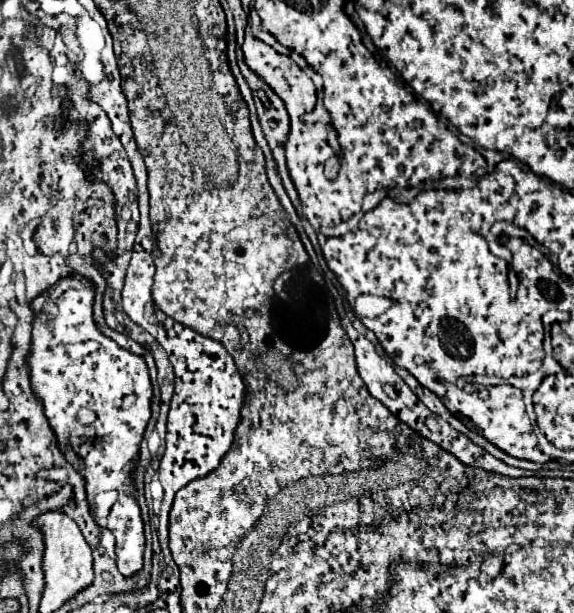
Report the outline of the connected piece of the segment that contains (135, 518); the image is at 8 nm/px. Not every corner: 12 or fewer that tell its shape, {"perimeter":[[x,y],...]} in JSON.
{"perimeter":[[119,495],[97,523],[117,539],[125,577],[143,565],[143,521],[137,501]]}

